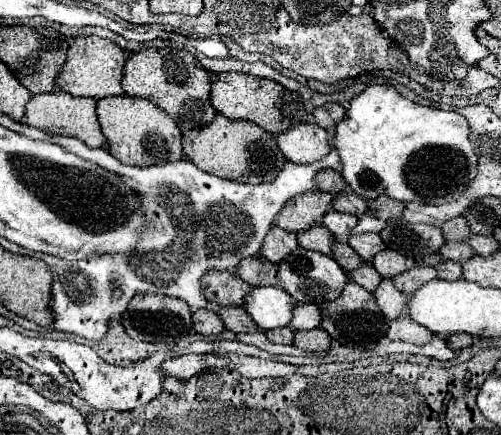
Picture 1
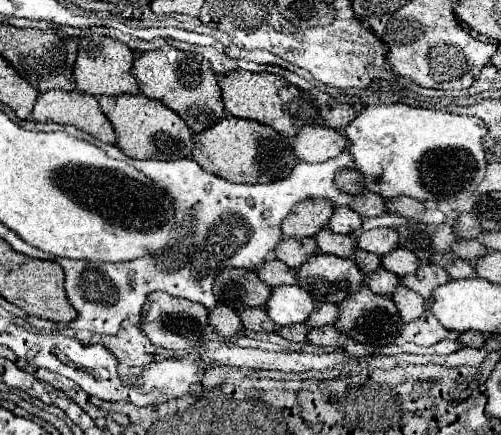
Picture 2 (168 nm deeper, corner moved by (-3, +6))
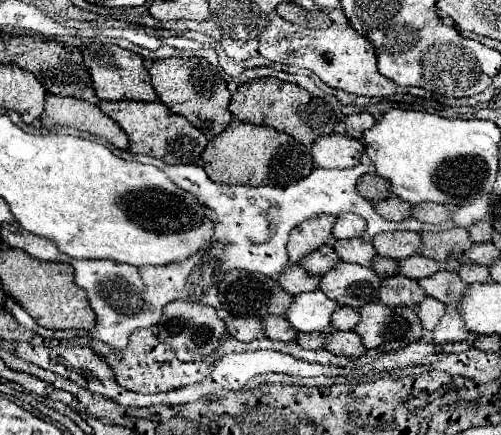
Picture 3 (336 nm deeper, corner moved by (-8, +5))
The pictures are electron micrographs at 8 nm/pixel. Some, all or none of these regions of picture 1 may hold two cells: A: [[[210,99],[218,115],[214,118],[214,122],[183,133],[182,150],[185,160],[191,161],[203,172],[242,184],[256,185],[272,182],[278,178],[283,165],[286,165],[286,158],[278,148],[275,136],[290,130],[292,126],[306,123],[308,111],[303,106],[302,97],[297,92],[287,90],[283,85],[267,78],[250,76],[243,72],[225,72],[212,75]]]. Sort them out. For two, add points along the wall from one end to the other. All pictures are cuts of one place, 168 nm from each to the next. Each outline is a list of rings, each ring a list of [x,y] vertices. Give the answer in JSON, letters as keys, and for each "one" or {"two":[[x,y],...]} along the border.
{"A":{"two":[[218,114],[220,113],[231,119],[252,121],[274,136]]}}

